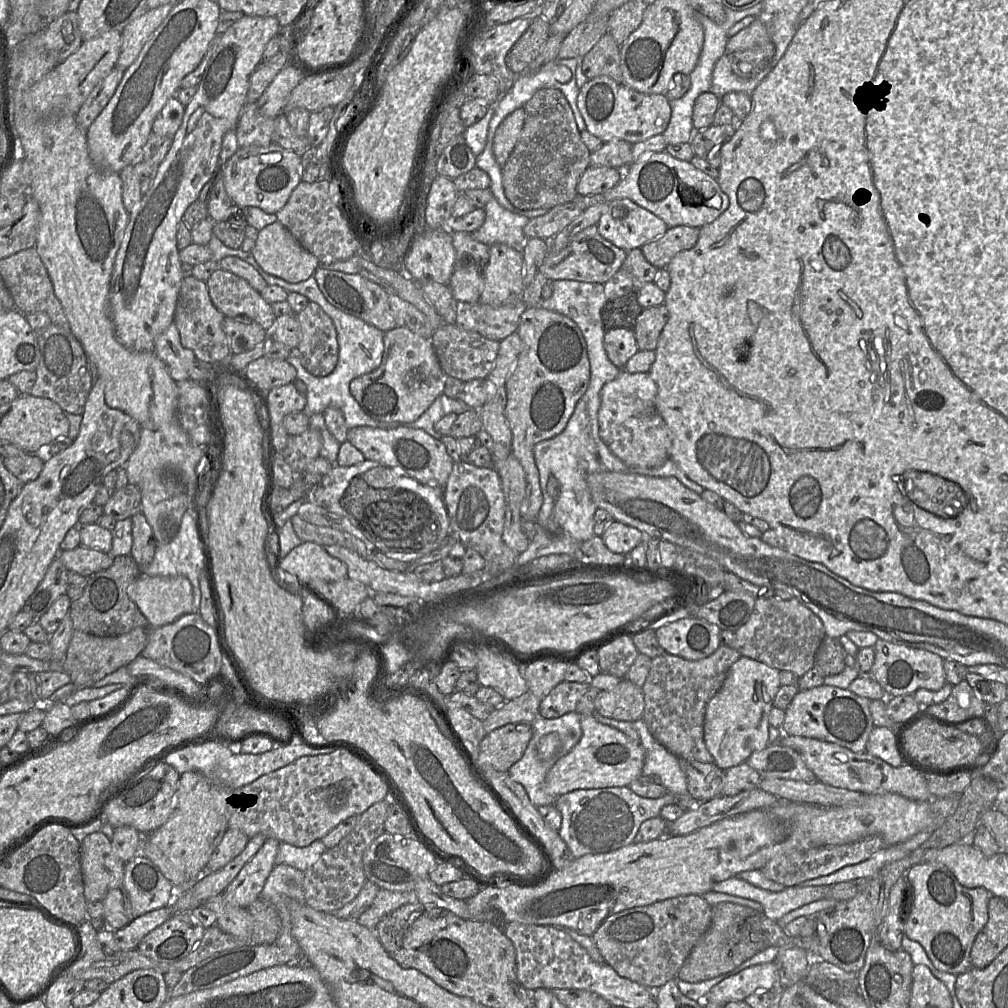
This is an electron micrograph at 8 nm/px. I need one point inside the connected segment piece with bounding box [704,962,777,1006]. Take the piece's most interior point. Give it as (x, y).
(760, 977)

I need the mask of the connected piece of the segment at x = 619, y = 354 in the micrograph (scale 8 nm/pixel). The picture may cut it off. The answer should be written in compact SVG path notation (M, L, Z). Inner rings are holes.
M628 329L605 332L603 344L609 360L620 369L639 351L635 334Z

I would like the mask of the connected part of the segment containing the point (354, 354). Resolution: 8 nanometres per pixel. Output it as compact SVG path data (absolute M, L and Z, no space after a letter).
M211 235L210 241L207 246L209 247L212 253L212 259L219 262L221 259L228 256L236 256L250 265L252 265L263 277L268 285L278 285L284 288L287 292L297 292L306 296L309 301L317 303L325 313L332 319L336 332L337 332L337 341L339 345L339 358L335 369L327 376L317 377L309 373L300 362L299 357L296 353L291 353L286 361L294 366L296 369L297 375L296 379L303 381L307 386L307 403L304 409L304 412L310 417L313 414L323 413L324 410L328 407L334 407L340 409L345 417L345 423L348 429L357 427L357 426L370 426L370 427L379 427L379 428L395 428L400 424L408 423L382 423L372 419L367 415L355 398L352 396L349 390L350 382L367 373L370 373L377 369L382 362L383 353L384 353L384 342L383 336L384 332L372 324L365 322L364 320L348 314L334 305L332 305L321 292L318 283L315 277L312 275L305 281L298 283L290 283L279 277L275 277L266 273L256 262L254 256L251 252L245 252L238 249L232 249L225 246L215 235Z

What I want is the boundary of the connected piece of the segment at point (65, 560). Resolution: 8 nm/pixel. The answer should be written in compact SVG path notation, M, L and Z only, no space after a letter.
M80 545L73 550L61 551L57 559L59 559L70 572L89 577L96 572L109 568L114 558L108 553Z

